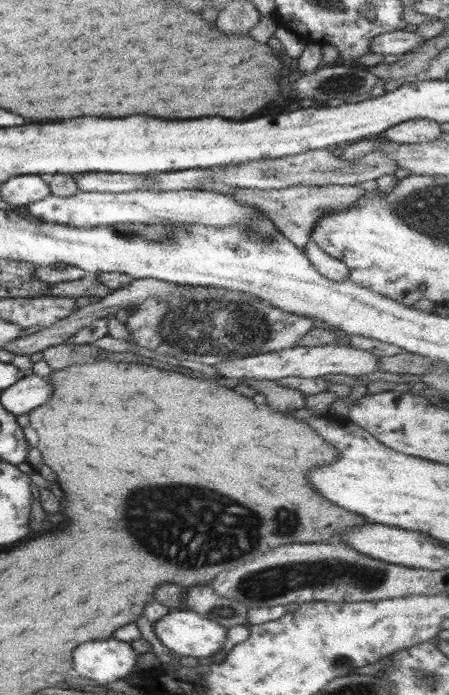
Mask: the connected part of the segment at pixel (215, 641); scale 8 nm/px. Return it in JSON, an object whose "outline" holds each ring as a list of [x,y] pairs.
{"outline":[[[186,608],[172,610],[152,624],[156,636],[172,654],[208,658],[220,652],[226,642],[226,627]]]}

